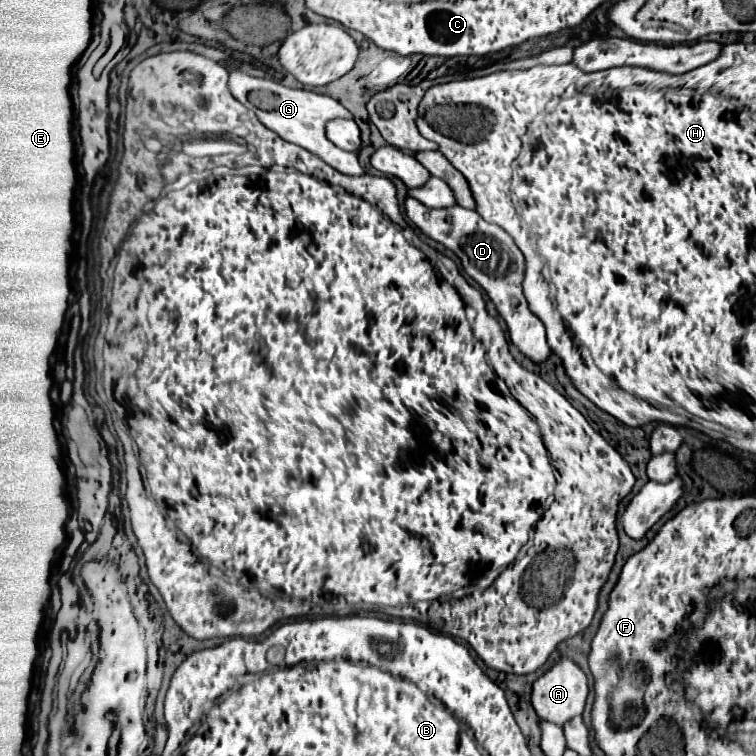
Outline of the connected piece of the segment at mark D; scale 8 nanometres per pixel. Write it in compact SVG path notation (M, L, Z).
M407 198L405 210L407 210L409 220L423 234L447 246L449 250L453 250L463 262L465 272L487 290L489 298L495 302L499 314L507 322L511 342L535 364L547 362L553 350L547 342L543 322L537 316L533 316L533 312L529 310L525 302L525 294L521 288L521 280L525 278L525 256L521 254L513 238L509 238L509 234L505 234L505 230L501 230L497 224L485 222L475 210L465 210L461 206L435 210L435 208L421 206L421 202L417 202L415 198Z

